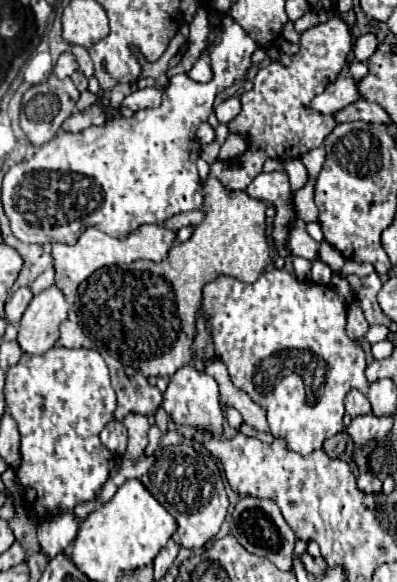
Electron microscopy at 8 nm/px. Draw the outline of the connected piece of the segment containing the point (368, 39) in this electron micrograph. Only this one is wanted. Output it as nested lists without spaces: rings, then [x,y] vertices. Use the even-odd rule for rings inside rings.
[[[365,34],[365,36],[357,38],[355,48],[353,48],[355,58],[357,58],[357,60],[361,60],[361,62],[369,60],[369,58],[371,58],[371,54],[377,50],[377,44],[379,44],[379,42],[377,42],[377,36],[375,36],[375,34]]]

